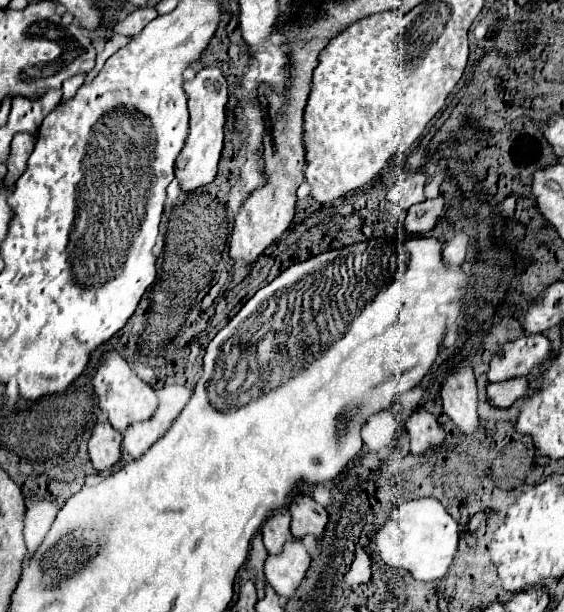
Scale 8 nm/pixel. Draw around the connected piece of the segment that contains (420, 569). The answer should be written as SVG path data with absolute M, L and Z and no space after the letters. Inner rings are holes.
M417 498L399 504L389 512L385 524L375 534L371 552L375 552L387 566L409 572L415 580L433 582L447 576L451 560L457 554L457 540L459 524L447 510L435 498Z

